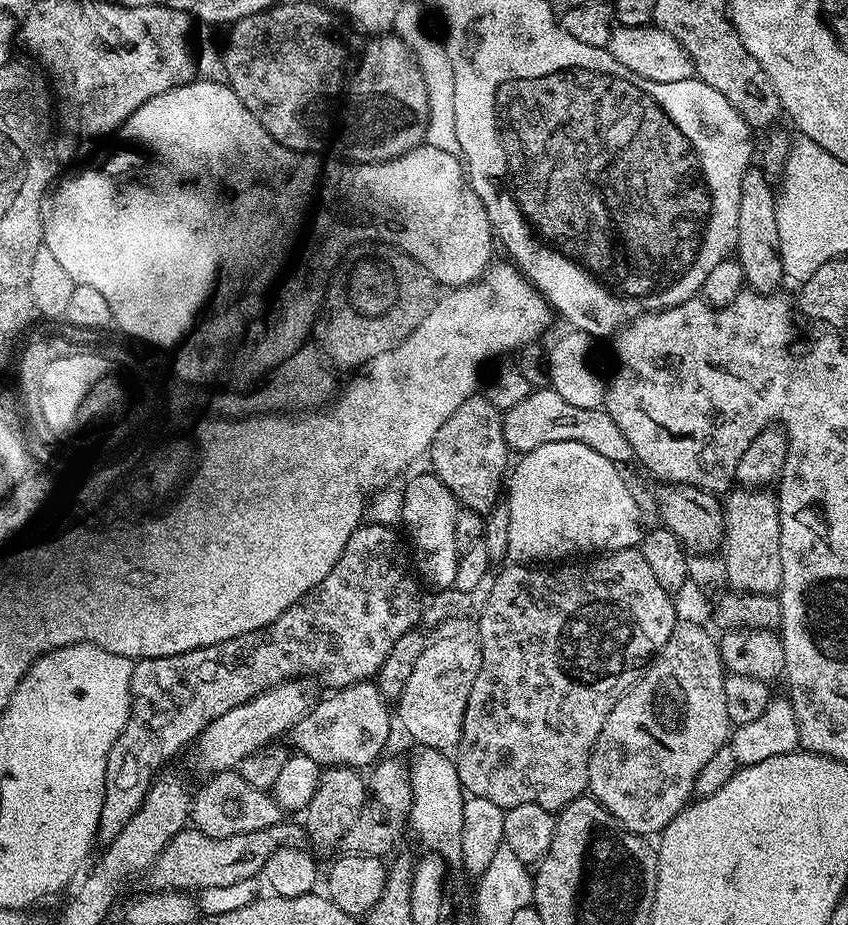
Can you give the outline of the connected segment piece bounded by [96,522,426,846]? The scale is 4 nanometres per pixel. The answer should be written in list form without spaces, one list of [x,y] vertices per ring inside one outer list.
[[[361,523],[360,527],[354,530],[354,534],[350,534],[350,542],[346,542],[346,550],[342,550],[342,554],[338,558],[338,562],[334,562],[330,574],[326,574],[326,578],[322,578],[322,582],[318,582],[318,586],[314,586],[309,592],[302,594],[302,598],[298,598],[282,614],[278,614],[278,618],[274,618],[274,622],[270,622],[258,630],[250,630],[246,634],[238,634],[238,638],[230,638],[229,640],[223,640],[217,644],[202,646],[194,650],[186,650],[182,654],[170,654],[162,658],[146,658],[133,663],[132,677],[130,678],[130,698],[132,699],[130,702],[130,714],[122,734],[118,734],[114,746],[110,746],[110,758],[106,758],[106,790],[102,798],[102,814],[98,818],[97,845],[107,846],[111,844],[114,838],[118,838],[118,834],[122,834],[122,829],[126,827],[126,822],[130,822],[130,818],[134,818],[134,814],[138,814],[142,802],[146,802],[146,794],[152,789],[152,781],[161,775],[163,768],[160,767],[167,760],[174,759],[184,747],[187,749],[195,741],[196,737],[200,735],[200,732],[206,730],[206,726],[210,726],[210,722],[214,722],[214,718],[222,718],[222,714],[226,714],[226,710],[234,710],[234,706],[242,706],[242,702],[250,702],[250,698],[270,690],[275,684],[280,684],[283,680],[317,676],[325,684],[325,689],[335,690],[345,688],[351,684],[363,684],[375,677],[376,672],[382,666],[382,662],[386,662],[386,654],[390,654],[390,650],[394,650],[394,642],[398,642],[398,638],[402,638],[402,634],[413,631],[421,623],[422,613],[426,607],[425,601],[423,599],[420,601],[422,584],[414,571],[413,565],[410,563],[409,549],[406,547],[401,533],[399,531],[396,533],[396,531],[395,527],[387,524]]]

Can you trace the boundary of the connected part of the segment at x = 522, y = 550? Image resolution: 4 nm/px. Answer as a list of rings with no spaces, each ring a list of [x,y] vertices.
[[[546,442],[546,446],[523,453],[517,460],[520,461],[516,469],[514,464],[506,480],[506,503],[510,510],[509,561],[527,565],[533,562],[560,562],[575,557],[572,556],[575,552],[604,554],[639,545],[642,527],[636,496],[620,477],[621,469],[602,458],[598,450],[582,446],[582,442]]]

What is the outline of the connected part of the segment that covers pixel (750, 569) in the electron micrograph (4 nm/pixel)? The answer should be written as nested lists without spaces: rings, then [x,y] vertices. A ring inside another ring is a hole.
[[[733,487],[723,497],[724,538],[722,555],[728,584],[737,592],[776,596],[782,586],[780,511],[775,495],[763,488]]]

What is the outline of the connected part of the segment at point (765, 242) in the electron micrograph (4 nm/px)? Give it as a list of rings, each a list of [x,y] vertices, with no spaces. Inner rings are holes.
[[[749,168],[742,178],[742,198],[738,198],[738,238],[734,256],[744,272],[744,284],[753,292],[775,293],[780,283],[785,283],[780,239],[778,238],[777,193],[764,177],[765,169]],[[764,171],[764,172],[763,172]]]

